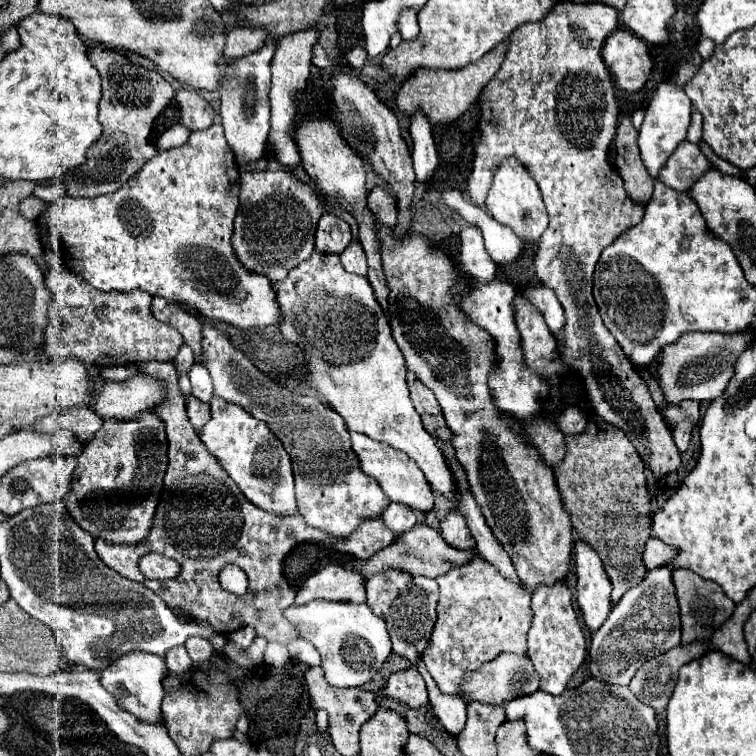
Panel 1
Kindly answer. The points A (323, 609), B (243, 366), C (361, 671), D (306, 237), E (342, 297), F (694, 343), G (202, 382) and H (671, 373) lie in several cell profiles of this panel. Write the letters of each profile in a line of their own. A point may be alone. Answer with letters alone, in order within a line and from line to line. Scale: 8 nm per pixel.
A C
B
D
E
F H
G

